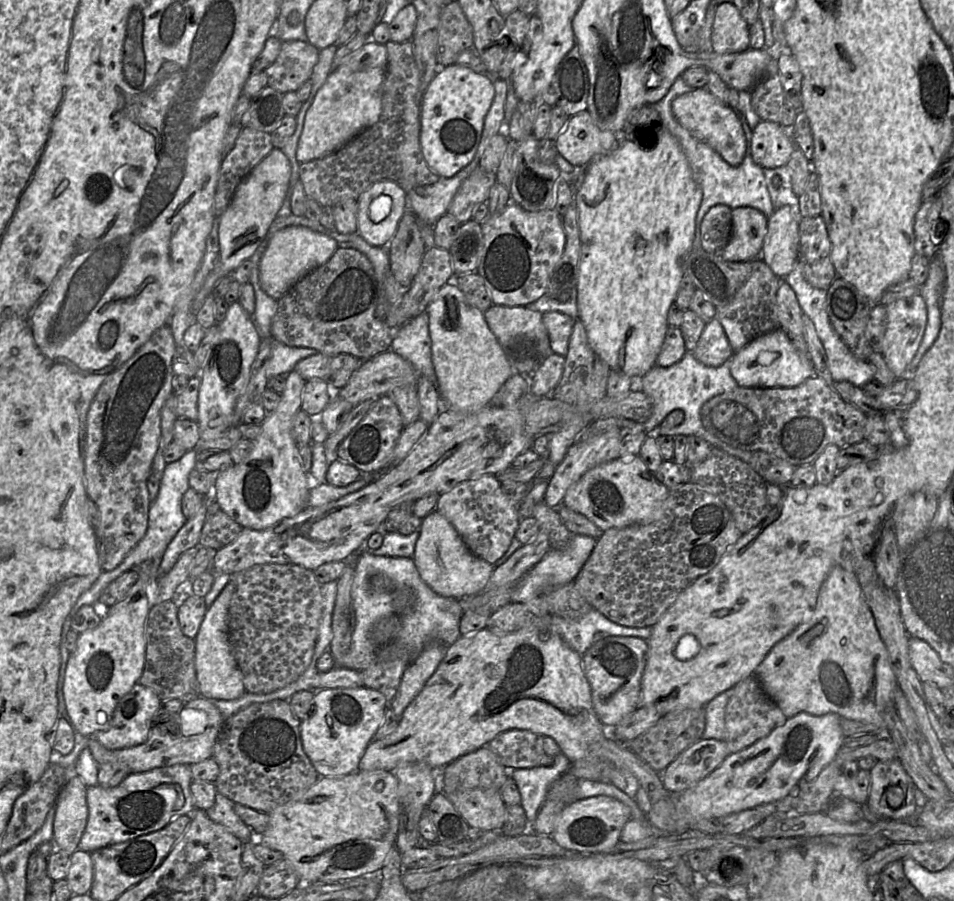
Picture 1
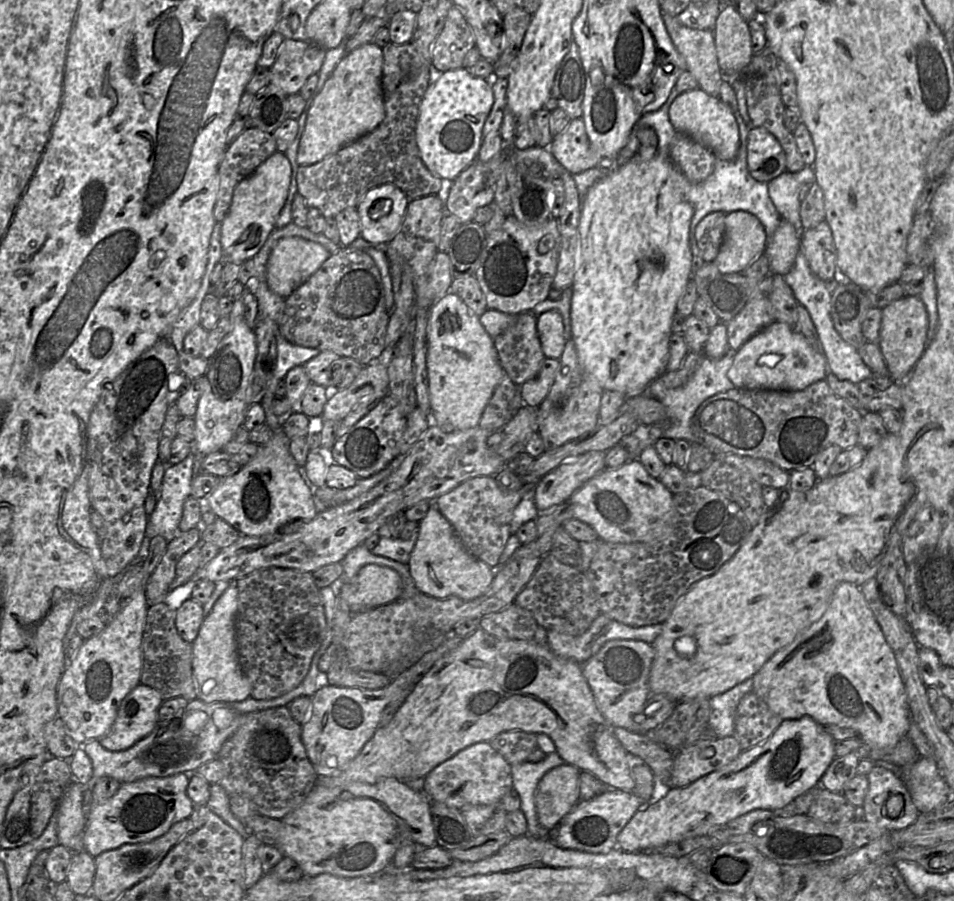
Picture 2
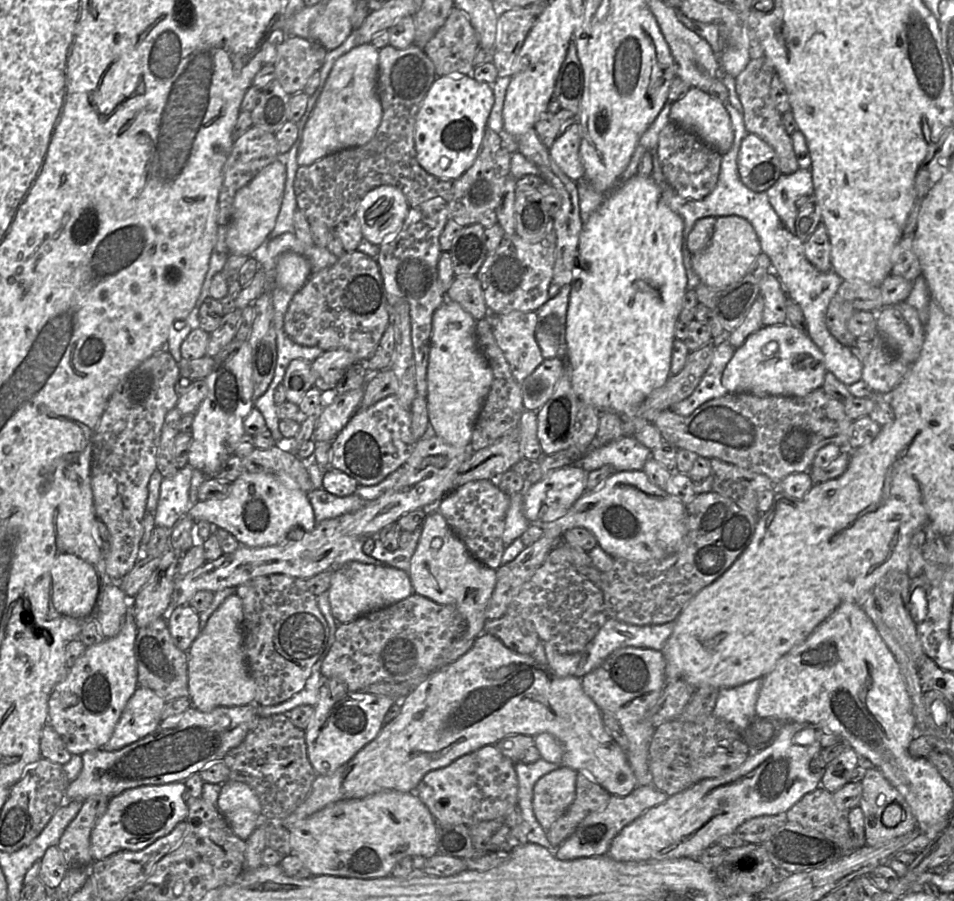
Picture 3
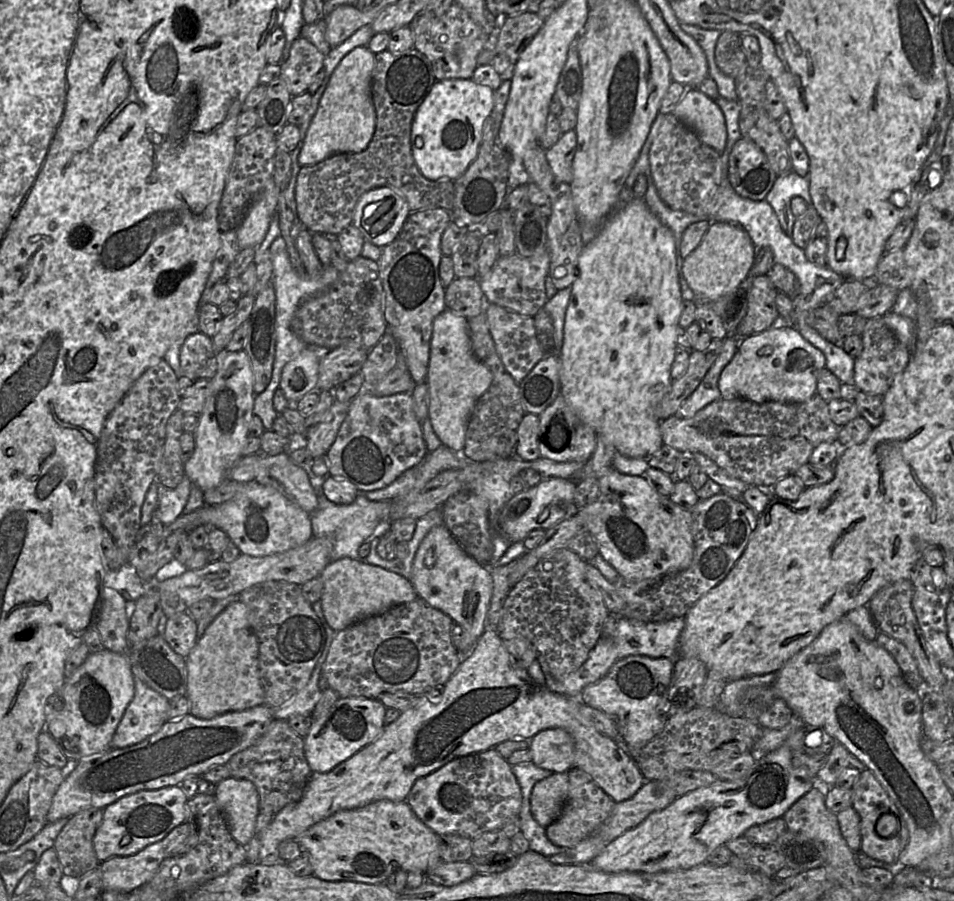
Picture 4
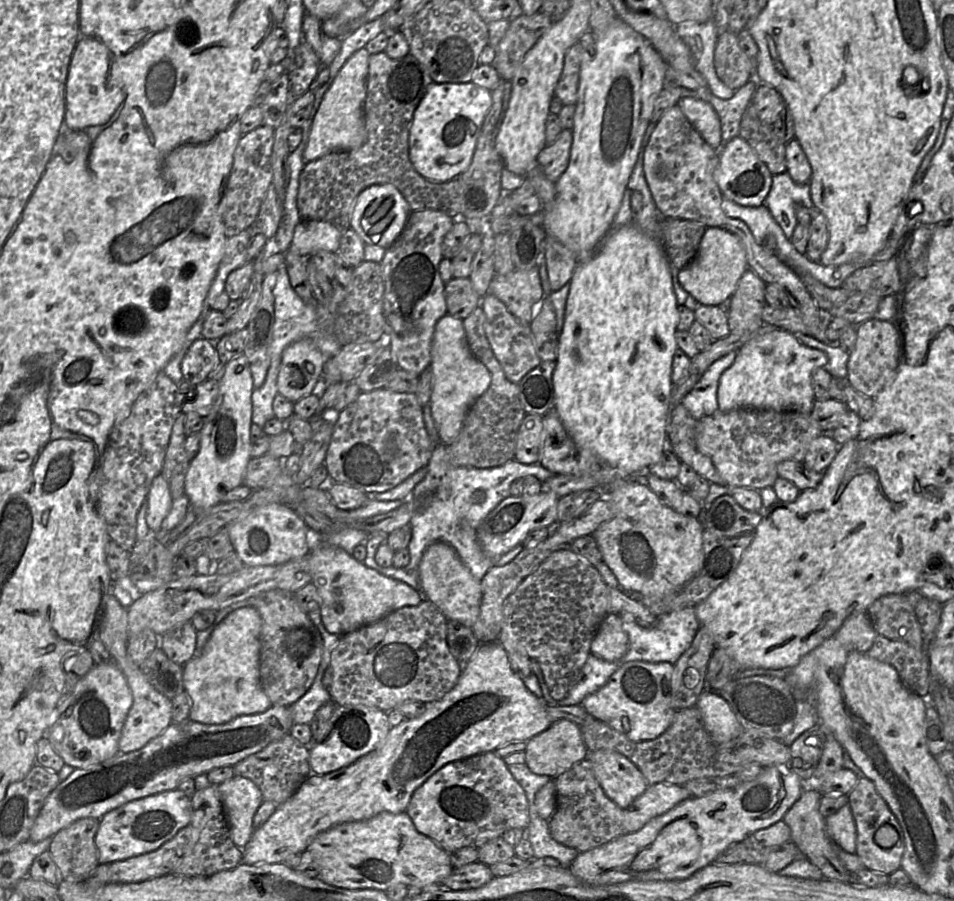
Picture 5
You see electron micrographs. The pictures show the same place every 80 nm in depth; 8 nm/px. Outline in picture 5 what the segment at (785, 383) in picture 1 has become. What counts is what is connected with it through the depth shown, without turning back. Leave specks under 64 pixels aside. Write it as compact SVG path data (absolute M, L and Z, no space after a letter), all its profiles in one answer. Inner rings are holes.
M786 330L758 335L739 349L733 364L722 373L717 390L718 410L754 408L810 413L815 401L812 372L827 363L824 352L803 345Z

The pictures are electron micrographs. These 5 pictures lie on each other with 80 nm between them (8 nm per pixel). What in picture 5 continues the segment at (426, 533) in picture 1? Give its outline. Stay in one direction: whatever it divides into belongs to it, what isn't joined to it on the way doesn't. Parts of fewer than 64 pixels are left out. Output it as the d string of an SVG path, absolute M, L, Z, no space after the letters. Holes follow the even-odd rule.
M441 541L428 546L419 564L419 574L426 599L436 605L448 620L473 628L480 613L481 581L472 575L454 548Z

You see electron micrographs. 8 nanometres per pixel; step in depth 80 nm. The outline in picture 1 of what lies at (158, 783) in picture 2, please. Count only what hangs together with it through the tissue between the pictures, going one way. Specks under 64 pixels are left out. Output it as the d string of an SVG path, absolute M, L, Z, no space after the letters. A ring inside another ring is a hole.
M175 764L141 773L129 773L116 787L103 788L98 784L87 787L88 819L78 849L91 853L158 831L175 817L189 815L198 809L194 807L191 783L190 765Z

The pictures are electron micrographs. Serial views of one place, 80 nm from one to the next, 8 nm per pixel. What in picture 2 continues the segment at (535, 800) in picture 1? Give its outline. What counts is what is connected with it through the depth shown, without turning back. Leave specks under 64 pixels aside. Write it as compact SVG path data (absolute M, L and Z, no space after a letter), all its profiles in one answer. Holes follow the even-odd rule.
M557 752L546 755L538 763L522 762L512 765L513 788L517 791L521 804L520 809L528 824L527 835L546 838L547 832L541 827L535 807L535 792L541 778L555 767L565 762Z

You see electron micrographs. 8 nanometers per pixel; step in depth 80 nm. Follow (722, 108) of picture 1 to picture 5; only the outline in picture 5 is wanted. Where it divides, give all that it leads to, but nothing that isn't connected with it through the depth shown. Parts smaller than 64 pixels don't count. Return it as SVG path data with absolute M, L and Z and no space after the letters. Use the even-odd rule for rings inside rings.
M681 97L677 105L703 140L711 148L720 150L723 146L721 123L713 107L694 97Z

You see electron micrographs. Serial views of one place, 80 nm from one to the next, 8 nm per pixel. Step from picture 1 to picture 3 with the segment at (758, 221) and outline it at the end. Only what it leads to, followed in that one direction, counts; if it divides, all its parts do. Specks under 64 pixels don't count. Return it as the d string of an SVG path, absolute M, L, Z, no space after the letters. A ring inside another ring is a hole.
M736 215L721 216L716 218L706 247L692 254L691 265L700 282L723 288L743 278L761 252L759 238L749 221Z

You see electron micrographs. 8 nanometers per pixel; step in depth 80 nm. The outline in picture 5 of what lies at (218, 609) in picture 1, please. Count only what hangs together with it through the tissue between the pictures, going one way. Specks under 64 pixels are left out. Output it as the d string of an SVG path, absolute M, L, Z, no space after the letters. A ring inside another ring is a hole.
M252 606L230 612L216 625L208 638L201 655L193 656L183 666L184 691L190 699L189 719L202 724L223 724L237 716L252 715L266 711L272 704L260 682L260 632L262 620Z

